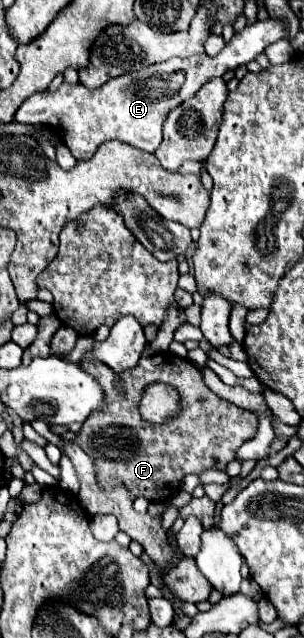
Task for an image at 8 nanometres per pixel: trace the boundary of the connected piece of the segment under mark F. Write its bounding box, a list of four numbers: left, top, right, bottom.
[75,353,257,501]

